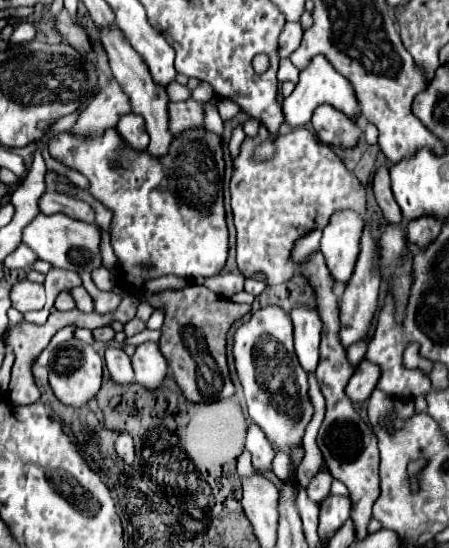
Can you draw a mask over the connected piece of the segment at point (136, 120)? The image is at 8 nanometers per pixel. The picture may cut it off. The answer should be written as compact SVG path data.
M136 113L124 115L118 121L116 129L122 135L122 139L128 143L128 147L132 147L132 149L146 149L148 143L150 143L150 137L146 135L144 119L140 115L136 115Z

